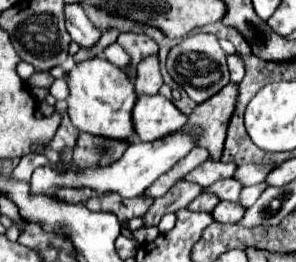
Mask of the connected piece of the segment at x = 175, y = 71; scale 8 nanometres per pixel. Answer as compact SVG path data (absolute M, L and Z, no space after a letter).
M194 34L176 44L166 58L166 70L186 90L186 94L194 102L206 102L216 92L220 92L230 82L230 70L226 64L226 52L220 48L218 38L214 34Z

